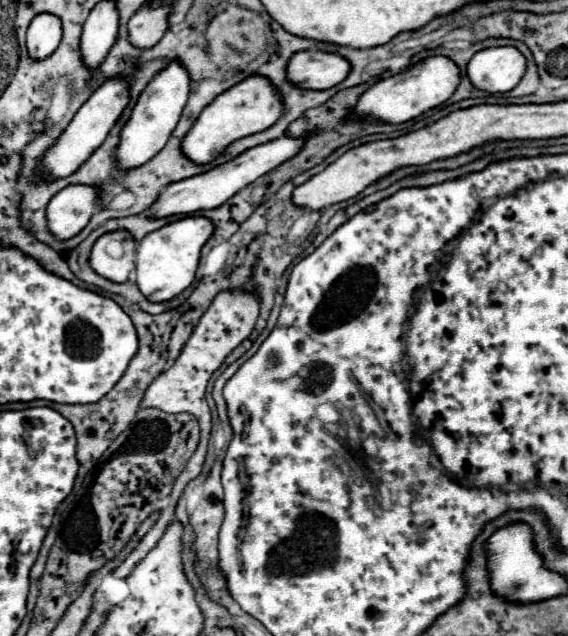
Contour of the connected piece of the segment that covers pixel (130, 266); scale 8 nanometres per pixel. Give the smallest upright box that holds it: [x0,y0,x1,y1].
[91,229,137,283]

